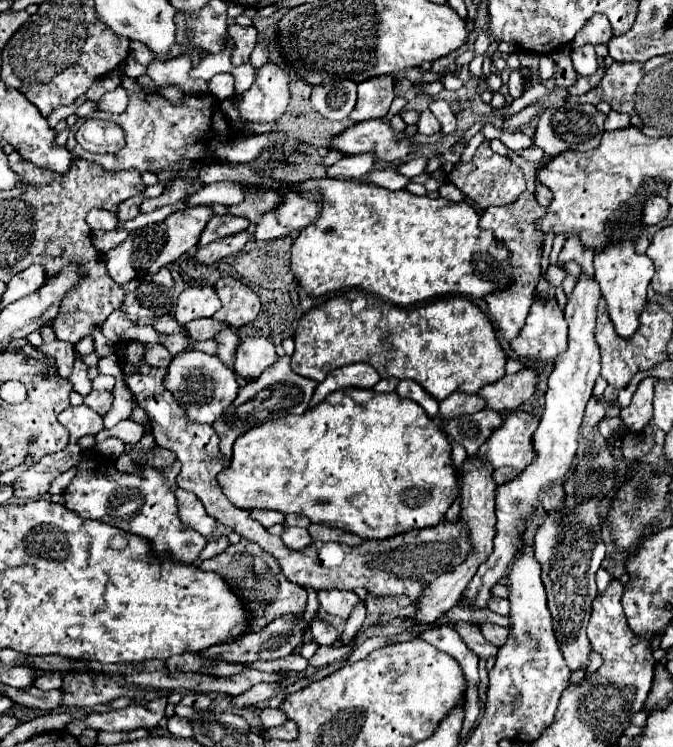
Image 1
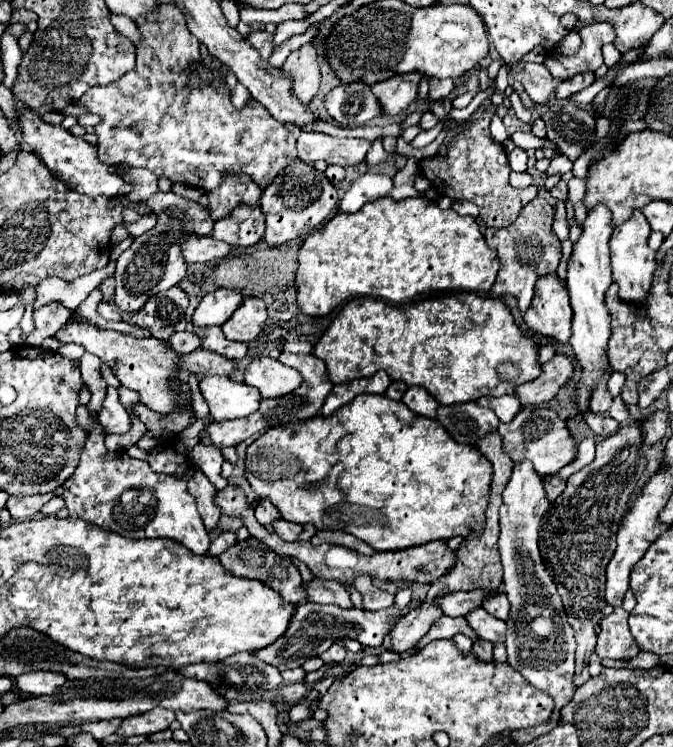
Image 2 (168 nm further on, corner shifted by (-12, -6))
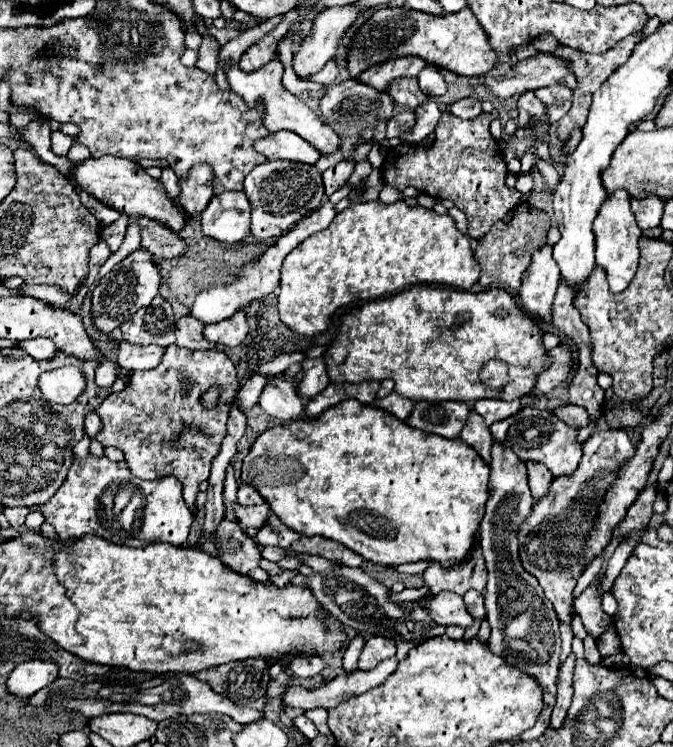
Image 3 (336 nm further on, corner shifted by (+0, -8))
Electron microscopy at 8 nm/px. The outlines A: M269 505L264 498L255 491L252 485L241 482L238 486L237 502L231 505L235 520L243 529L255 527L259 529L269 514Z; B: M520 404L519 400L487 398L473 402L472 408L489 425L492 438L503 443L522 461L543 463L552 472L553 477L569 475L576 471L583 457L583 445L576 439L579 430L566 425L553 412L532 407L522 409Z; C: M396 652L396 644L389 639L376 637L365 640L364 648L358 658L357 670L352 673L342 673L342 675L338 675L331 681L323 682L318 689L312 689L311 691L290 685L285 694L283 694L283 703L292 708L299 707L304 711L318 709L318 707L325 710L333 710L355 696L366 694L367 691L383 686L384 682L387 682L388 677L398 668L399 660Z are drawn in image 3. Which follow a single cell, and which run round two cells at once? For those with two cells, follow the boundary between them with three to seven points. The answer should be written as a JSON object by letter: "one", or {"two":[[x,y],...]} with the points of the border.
{"A":{"two":[[265,502],[260,505],[242,505],[237,503]]},"B":{"two":[[521,408],[514,414],[489,425]]},"C":{"two":[[395,656],[384,658],[368,670],[357,670]]}}

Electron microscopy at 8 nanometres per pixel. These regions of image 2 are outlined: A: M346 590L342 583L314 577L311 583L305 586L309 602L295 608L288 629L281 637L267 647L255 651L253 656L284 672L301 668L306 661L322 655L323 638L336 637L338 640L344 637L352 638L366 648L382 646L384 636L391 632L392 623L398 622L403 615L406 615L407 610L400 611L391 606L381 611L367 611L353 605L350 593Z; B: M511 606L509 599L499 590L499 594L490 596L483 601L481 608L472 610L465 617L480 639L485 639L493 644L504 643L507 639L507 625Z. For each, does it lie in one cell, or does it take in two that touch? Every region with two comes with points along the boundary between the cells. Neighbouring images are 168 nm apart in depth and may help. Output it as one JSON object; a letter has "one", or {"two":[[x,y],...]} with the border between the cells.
{"A":{"two":[[309,602],[336,604],[344,608],[355,607]]},"B":{"two":[[481,608],[483,607],[492,615],[505,620]]}}

